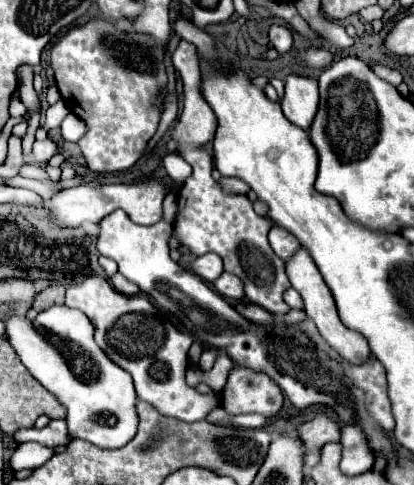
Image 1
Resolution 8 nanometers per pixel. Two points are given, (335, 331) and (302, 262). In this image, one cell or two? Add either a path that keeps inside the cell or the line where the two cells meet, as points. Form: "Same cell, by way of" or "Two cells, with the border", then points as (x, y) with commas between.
Same cell, by way of (316, 297)

